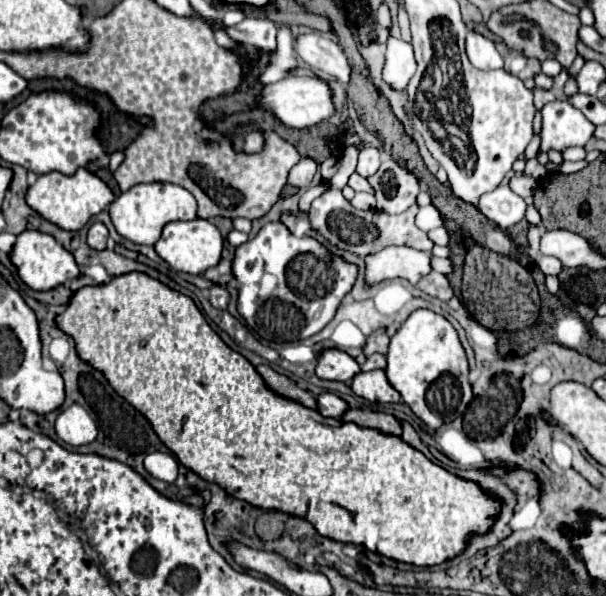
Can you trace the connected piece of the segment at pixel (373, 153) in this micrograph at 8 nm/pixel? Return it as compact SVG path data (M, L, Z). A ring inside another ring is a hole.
M372 146L360 150L360 156L358 156L358 166L356 166L356 172L364 178L370 178L370 174L374 174L380 166L380 152Z

